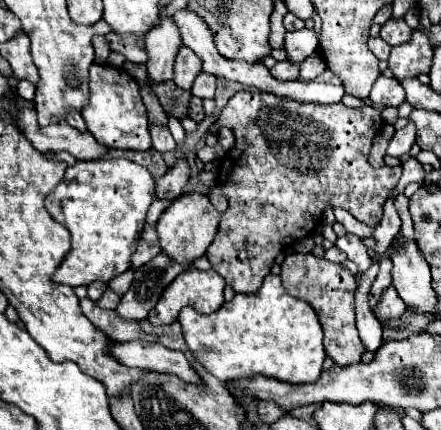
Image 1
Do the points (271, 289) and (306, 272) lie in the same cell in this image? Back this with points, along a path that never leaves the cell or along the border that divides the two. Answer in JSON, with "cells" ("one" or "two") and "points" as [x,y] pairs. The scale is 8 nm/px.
{"cells":"two","points":[[280,275],[285,291],[291,297],[307,302],[308,306],[311,306],[317,314],[324,331],[325,352]]}

